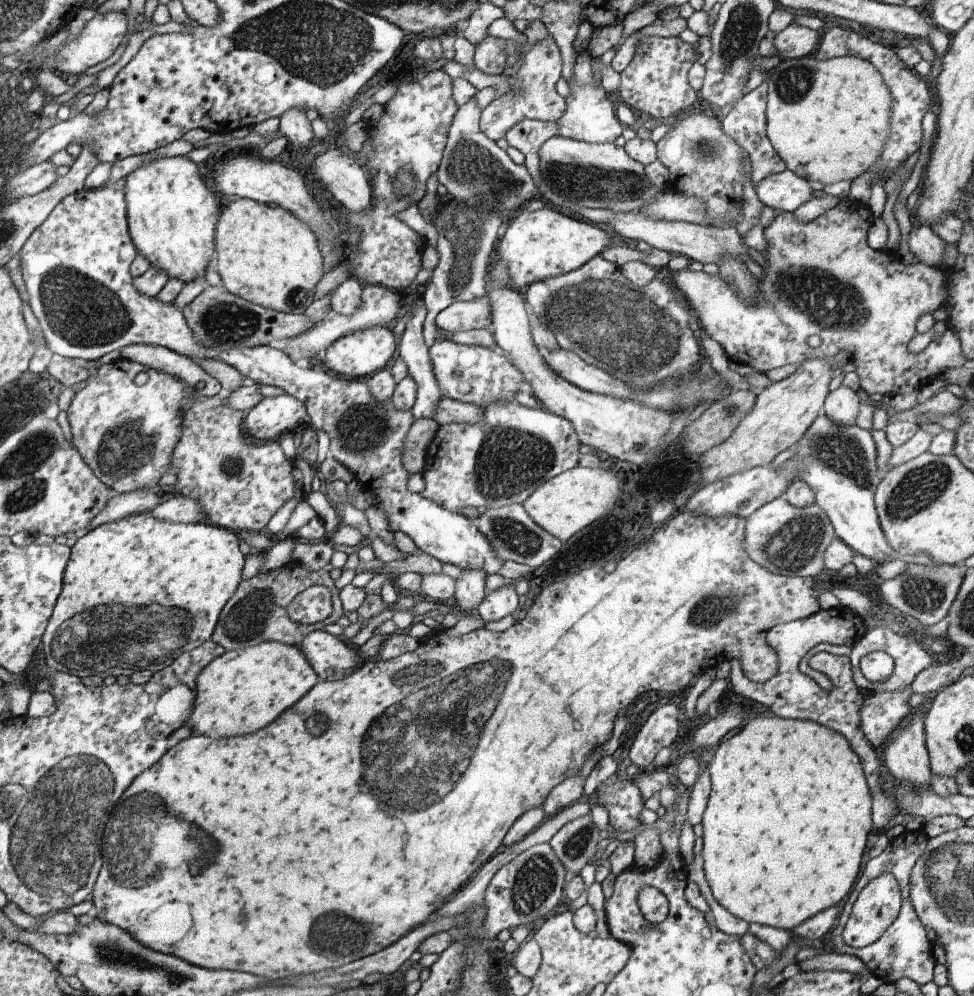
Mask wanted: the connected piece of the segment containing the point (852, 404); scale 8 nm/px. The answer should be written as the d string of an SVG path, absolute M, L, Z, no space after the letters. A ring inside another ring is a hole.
M840 386L827 394L822 411L839 427L853 427L856 425L859 406L860 401L856 392Z

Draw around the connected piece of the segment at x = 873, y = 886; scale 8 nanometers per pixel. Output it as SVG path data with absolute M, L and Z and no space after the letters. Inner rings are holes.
M884 873L872 879L858 893L850 916L842 930L842 939L851 947L865 947L877 941L883 932L896 920L901 907L901 888L890 873Z

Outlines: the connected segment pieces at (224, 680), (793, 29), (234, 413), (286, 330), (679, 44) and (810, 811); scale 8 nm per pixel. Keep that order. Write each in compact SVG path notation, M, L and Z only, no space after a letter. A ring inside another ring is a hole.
M262 641L251 647L225 650L199 674L198 692L194 702L195 710L191 714L188 725L193 728L194 734L206 735L215 739L244 736L244 734L256 732L256 730L270 725L278 716L282 716L291 706L306 696L319 681L319 675L316 674L307 655L303 653L299 645Z
M792 22L784 30L774 34L773 46L782 60L797 59L813 54L820 38L821 31Z
M225 394L216 398L200 397L196 399L183 416L183 436L175 446L173 458L173 473L177 476L176 491L179 495L194 497L201 504L208 522L216 526L224 526L228 530L238 532L266 532L267 524L276 511L294 496L295 482L292 476L292 464L286 460L282 448L275 441L254 441L244 438L240 424L245 420L246 413L230 406ZM246 492L247 502L238 502L236 496Z
M205 284L204 290L182 308L188 326L208 348L228 351L231 348L278 345L310 330L315 322L305 313L287 313L251 303L232 294L224 285Z
M679 36L642 38L633 59L620 73L621 88L616 100L623 101L639 116L654 119L668 118L678 112L684 112L690 106L695 106L694 103L699 97L699 93L688 83L688 70L696 61L695 46Z
M760 714L741 727L739 732L728 738L726 742L721 742L708 766L711 775L711 791L701 822L703 826L703 869L714 898L728 912L749 923L770 925L792 932L793 928L803 920L814 916L817 912L834 907L849 893L860 874L864 848L871 839L872 796L866 784L861 759L854 752L846 737L819 722Z

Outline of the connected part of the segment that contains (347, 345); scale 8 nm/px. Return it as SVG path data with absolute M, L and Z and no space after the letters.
M373 326L345 334L340 340L327 348L323 357L325 368L334 370L340 376L350 376L350 378L356 379L356 374L366 376L370 372L384 368L386 364L389 364L388 360L394 354L396 354L396 338L392 336L390 327Z

